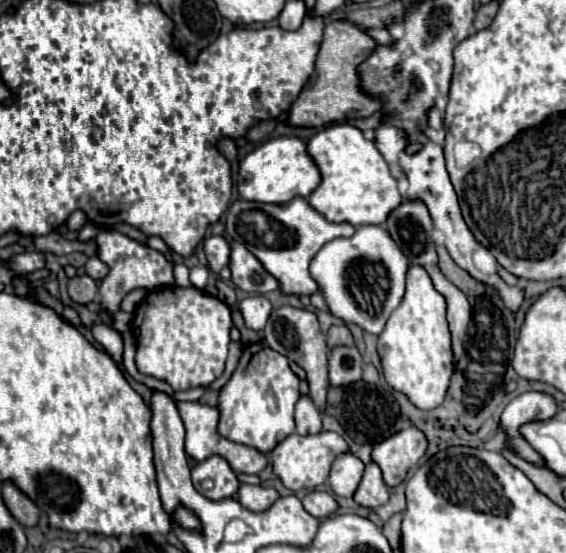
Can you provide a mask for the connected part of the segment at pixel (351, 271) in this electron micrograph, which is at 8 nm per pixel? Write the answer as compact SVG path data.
M370 224L358 226L354 236L350 236L350 238L336 238L332 242L326 242L310 262L310 274L316 280L320 292L326 300L328 310L336 318L342 318L346 324L356 324L370 334L380 334L388 316L392 314L392 310L402 302L406 270L408 270L408 260L402 254L402 250L398 248L398 244L394 244L394 240L386 232L386 228L370 226Z

